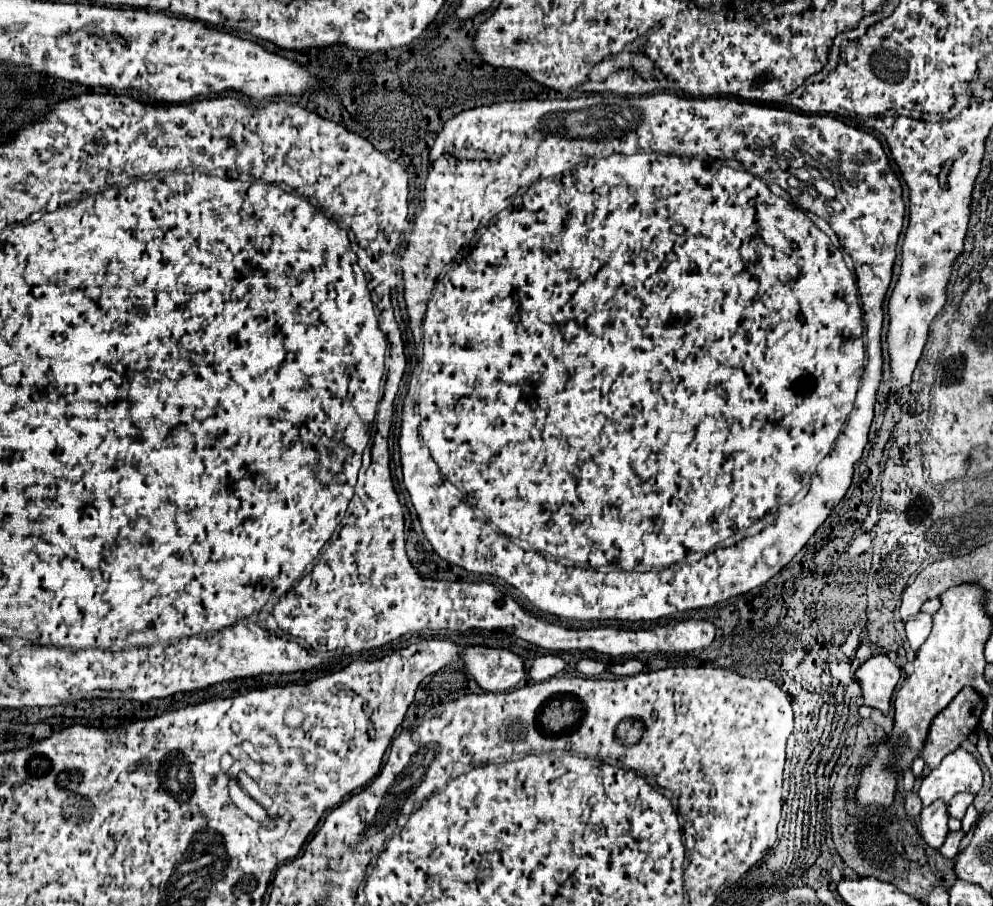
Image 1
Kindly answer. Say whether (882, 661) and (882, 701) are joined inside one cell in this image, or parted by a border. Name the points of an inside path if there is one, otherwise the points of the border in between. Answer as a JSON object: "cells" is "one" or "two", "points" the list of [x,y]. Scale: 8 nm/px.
{"cells":"one","points":[[879,681]]}

